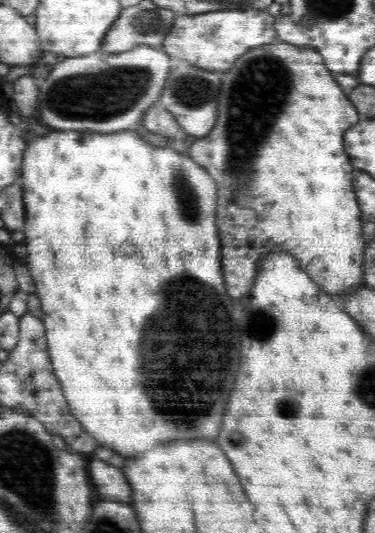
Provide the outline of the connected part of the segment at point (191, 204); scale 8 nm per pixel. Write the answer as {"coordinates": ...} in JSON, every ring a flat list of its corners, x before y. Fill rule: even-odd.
{"coordinates":[[52,131,45,135,34,137,31,142,27,143,22,162,22,175,19,179,19,185,25,191,23,202,25,205,25,222,23,231,25,232,25,243,27,247,27,263,26,266,30,270,34,278,35,294,40,298,41,308,43,311,43,325,45,328,45,340,47,341,48,353,53,363,55,376,60,382,62,391,64,392,66,401,70,406,72,415,80,422,80,425,96,440,97,447,106,447,121,454,122,457,134,457,134,453,144,453,150,451,156,445,168,443,172,439,214,439,222,427,222,415,224,415,224,407,228,401,228,395,234,387,234,379,238,373,238,363,240,357,230,357,230,333,238,331,236,321,234,321,234,305,232,299,228,297,225,283,223,280,222,264,221,264,221,245,218,237,215,215,217,210,217,187,214,178,210,176,206,168,198,165,190,156,183,155,176,147,154,147,150,143,144,141,144,138,136,135,134,131,118,131,112,135,90,135,84,131],[174,275,190,275,188,279,168,279]]}

